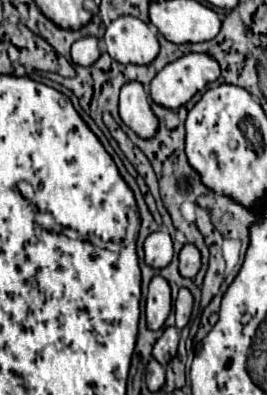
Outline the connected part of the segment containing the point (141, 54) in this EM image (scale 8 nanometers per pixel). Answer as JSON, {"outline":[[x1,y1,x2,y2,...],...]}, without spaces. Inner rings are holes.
{"outline":[[117,17,105,31,105,49,117,63,149,65,159,55,157,33,137,17]]}

